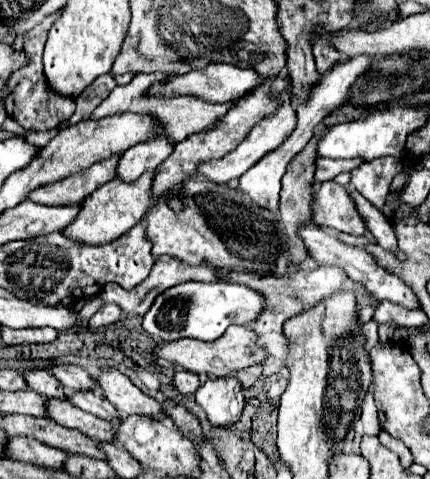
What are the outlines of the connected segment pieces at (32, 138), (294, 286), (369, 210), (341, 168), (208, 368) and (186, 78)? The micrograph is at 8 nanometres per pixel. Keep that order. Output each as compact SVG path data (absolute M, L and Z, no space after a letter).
M48 130L48 132L26 132L24 140L28 140L28 144L36 144L36 148L44 148L48 144L48 140L52 140L56 136L56 130Z
M318 266L314 270L298 270L298 272L290 272L290 274L284 274L282 278L274 276L274 274L258 274L258 272L236 272L236 270L230 270L226 274L222 274L220 278L222 282L236 282L236 284L244 284L256 292L260 292L264 296L264 312L260 316L260 320L254 322L254 330L256 334L268 334L268 332L282 332L282 324L304 312L306 308L312 308L316 306L324 296L330 296L332 292L338 292L338 290L352 290L356 294L356 300L358 304L362 300L368 298L368 302L372 302L372 296L364 290L362 284L358 282L352 282L348 276L344 276L344 270L342 268L328 268L328 266Z
M348 188L348 190L350 190L350 196L352 196L354 202L356 202L358 212L362 214L368 230L374 234L374 238L378 240L378 244L380 244L386 252L396 254L396 252L398 252L398 246L396 246L396 234L394 234L394 230L392 230L392 224L390 224L390 222L384 218L384 214L382 214L378 208L374 208L360 192L356 192L354 188Z
M320 158L316 160L316 176L314 184L322 184L326 180L336 178L342 172L352 172L352 168L358 168L364 160L334 160L334 158Z
M232 326L228 328L228 332L224 332L224 336L220 340L214 342L200 342L200 340L192 340L192 338L184 338L184 340L176 340L176 342L166 342L160 344L156 350L158 358L164 358L168 362L174 362L194 374L208 374L208 376L226 376L226 374L234 374L242 368L254 366L258 362L264 362L268 358L268 352L264 346L260 346L256 342L254 332L250 332L248 328L240 328L240 326Z
M210 64L204 70L192 70L182 76L172 76L172 80L168 80L164 84L156 84L152 88L152 92L166 94L166 96L190 94L190 96L200 96L208 102L232 102L232 100L252 94L260 84L262 84L262 76L258 76L256 70L252 70L252 68L244 70L244 68L236 68L232 64Z

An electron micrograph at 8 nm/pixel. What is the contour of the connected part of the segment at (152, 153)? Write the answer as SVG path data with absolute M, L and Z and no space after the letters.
M156 138L152 142L142 142L142 144L134 144L132 148L128 148L118 162L118 178L122 180L136 180L140 178L144 172L148 170L156 170L162 160L166 160L174 150L174 144L168 142L166 138Z

